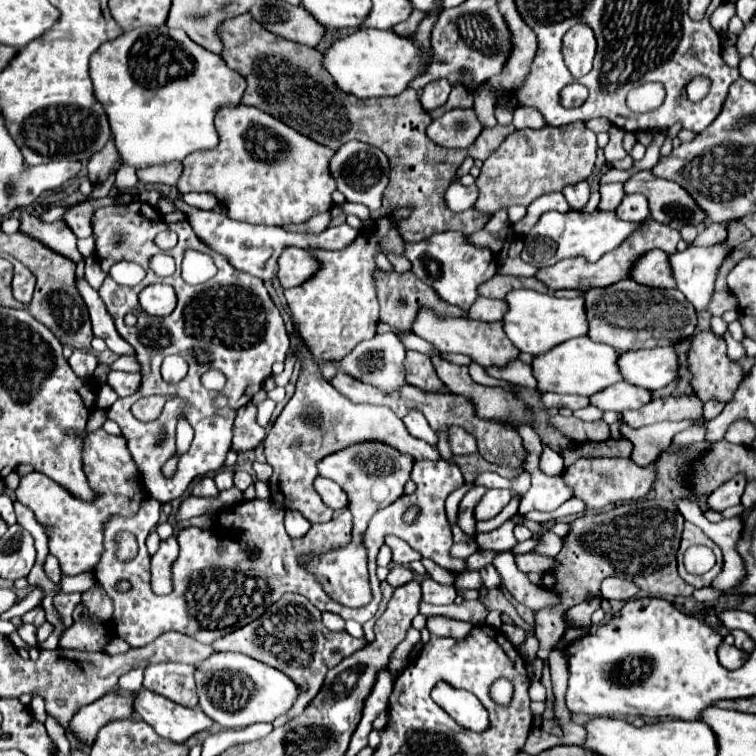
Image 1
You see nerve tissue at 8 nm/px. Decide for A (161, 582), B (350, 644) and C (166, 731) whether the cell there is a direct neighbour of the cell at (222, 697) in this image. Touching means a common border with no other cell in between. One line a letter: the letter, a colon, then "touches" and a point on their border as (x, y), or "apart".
A: apart
B: touches (272, 667)
C: touches (206, 714)

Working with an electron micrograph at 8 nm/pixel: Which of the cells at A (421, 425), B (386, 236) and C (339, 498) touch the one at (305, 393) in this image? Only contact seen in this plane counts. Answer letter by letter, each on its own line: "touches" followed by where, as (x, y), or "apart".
A: touches (416, 437)
B: touches (300, 336)
C: touches (319, 495)

